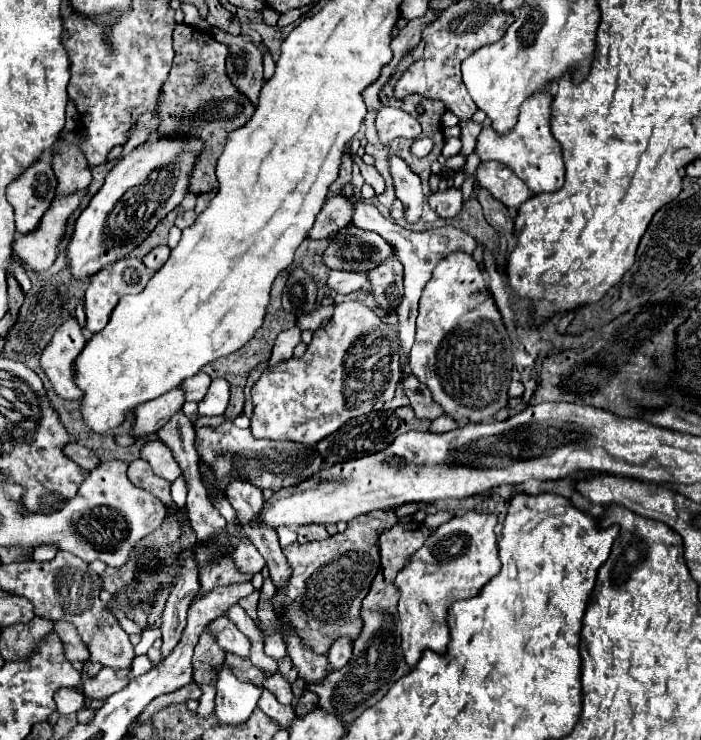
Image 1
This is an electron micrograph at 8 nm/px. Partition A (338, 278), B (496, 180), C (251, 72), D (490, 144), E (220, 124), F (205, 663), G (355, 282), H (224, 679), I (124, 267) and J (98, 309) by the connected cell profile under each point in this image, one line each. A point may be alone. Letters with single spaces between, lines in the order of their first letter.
A G
B
C
D
E
F
H
I J

